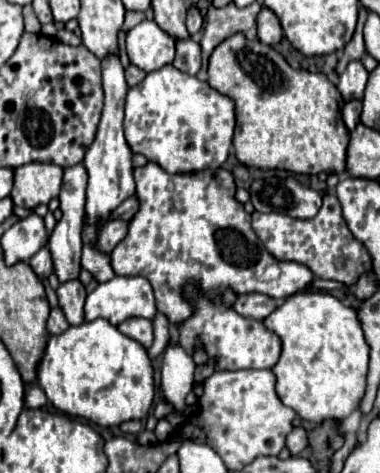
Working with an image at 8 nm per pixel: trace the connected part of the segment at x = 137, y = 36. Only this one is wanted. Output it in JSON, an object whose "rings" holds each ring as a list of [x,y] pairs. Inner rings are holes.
{"rings":[[[144,20],[128,30],[126,52],[134,66],[144,72],[160,70],[174,60],[174,38],[168,36],[154,20]]]}

